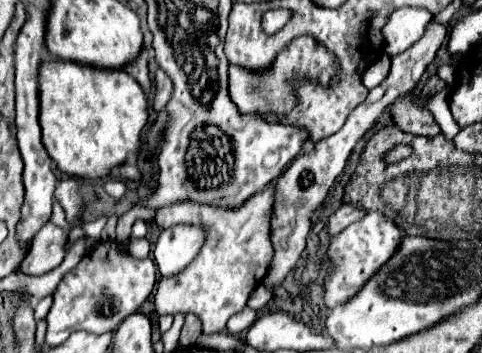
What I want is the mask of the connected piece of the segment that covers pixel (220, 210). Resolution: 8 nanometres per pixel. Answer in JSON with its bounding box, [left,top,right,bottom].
[154,185,276,335]

